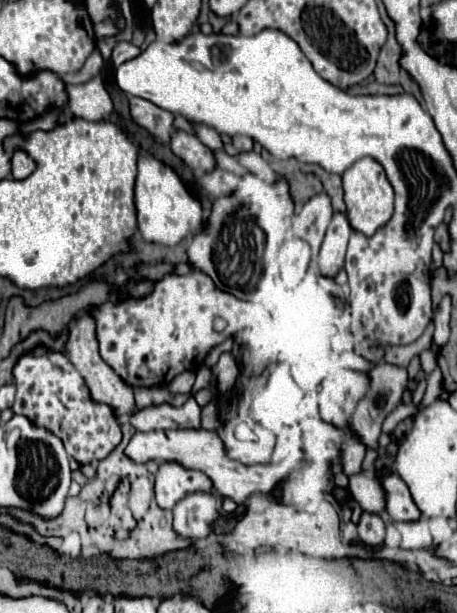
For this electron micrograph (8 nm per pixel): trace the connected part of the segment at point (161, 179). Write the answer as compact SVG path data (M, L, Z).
M152 157L138 159L138 179L136 179L136 211L138 211L138 231L146 241L160 245L178 245L182 239L204 227L202 203L186 189L176 171L162 161Z

